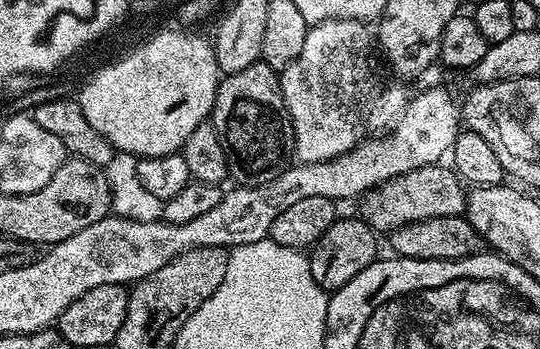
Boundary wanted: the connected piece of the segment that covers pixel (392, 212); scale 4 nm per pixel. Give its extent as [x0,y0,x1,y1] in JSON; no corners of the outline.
[359,164,466,232]

